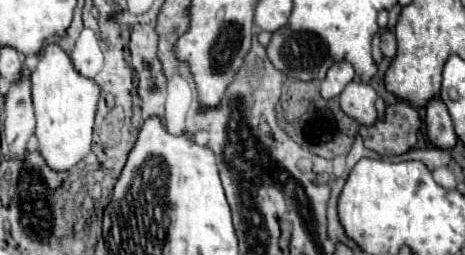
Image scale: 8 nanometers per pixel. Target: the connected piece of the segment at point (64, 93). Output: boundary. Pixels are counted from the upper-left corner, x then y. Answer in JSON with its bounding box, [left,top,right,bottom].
[32,43,100,171]

